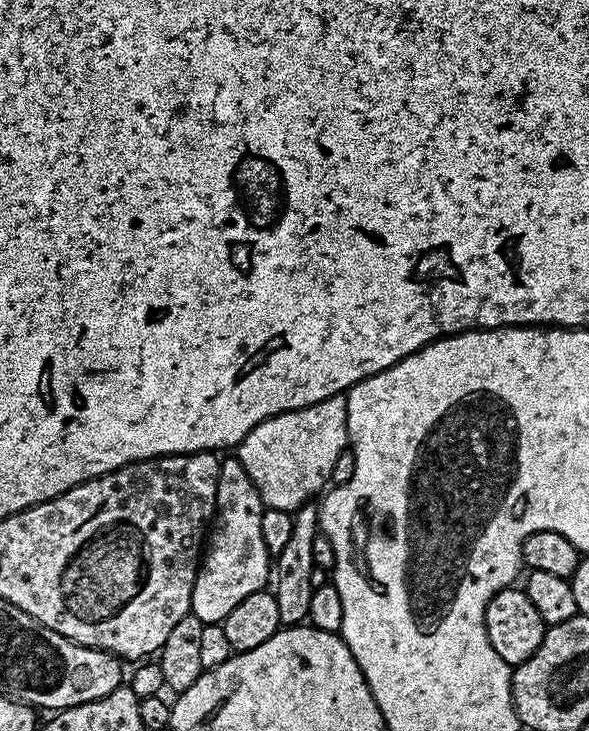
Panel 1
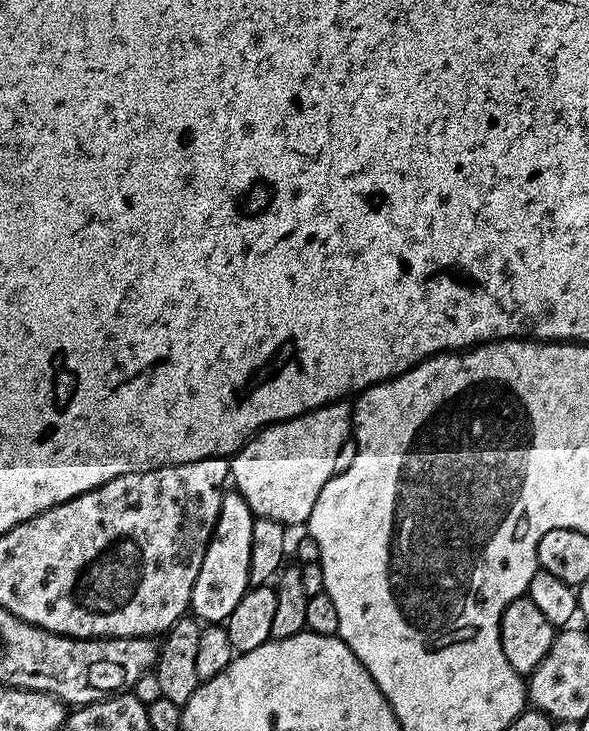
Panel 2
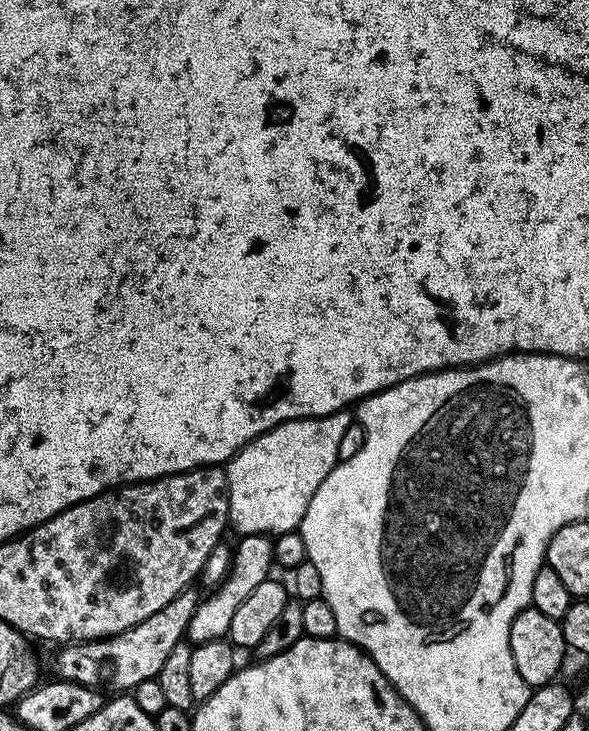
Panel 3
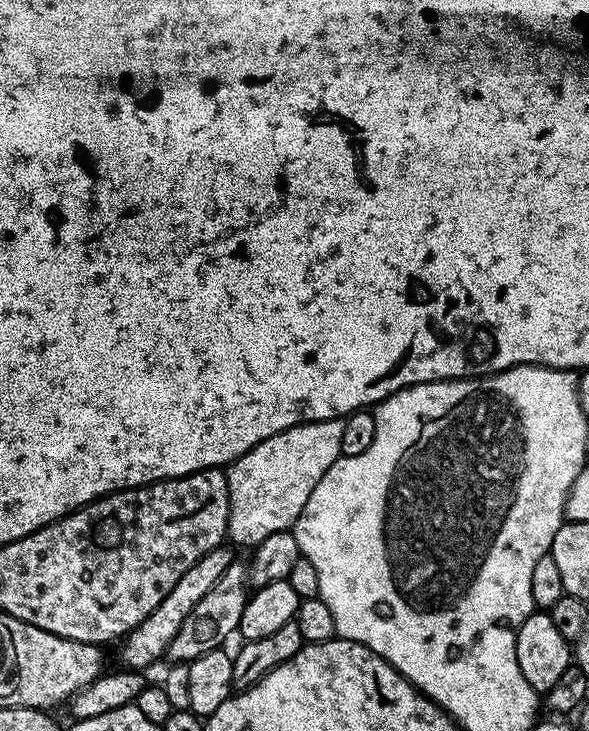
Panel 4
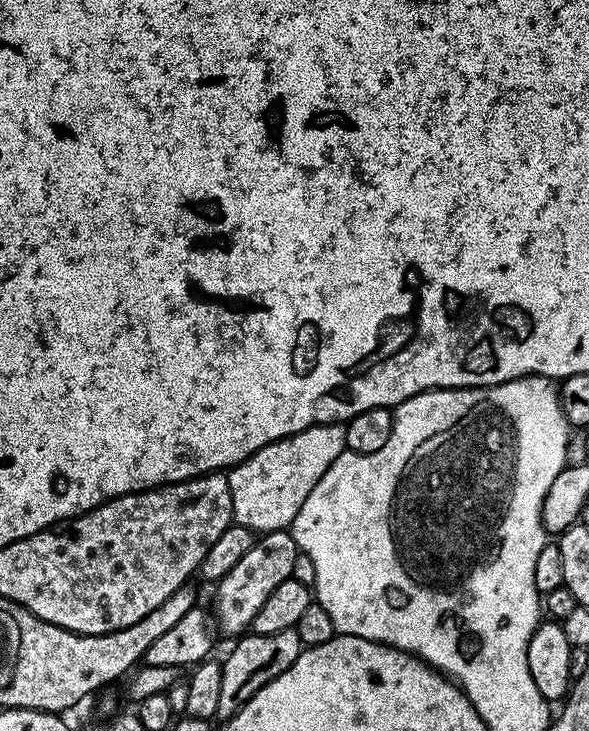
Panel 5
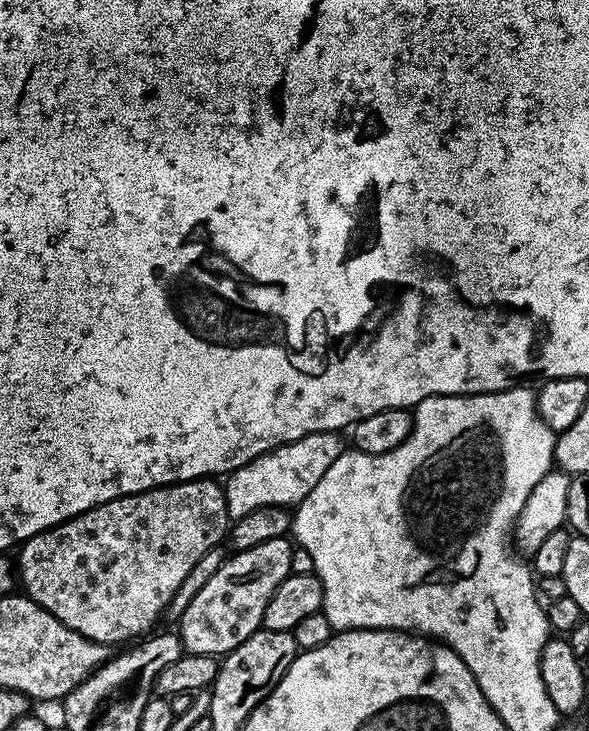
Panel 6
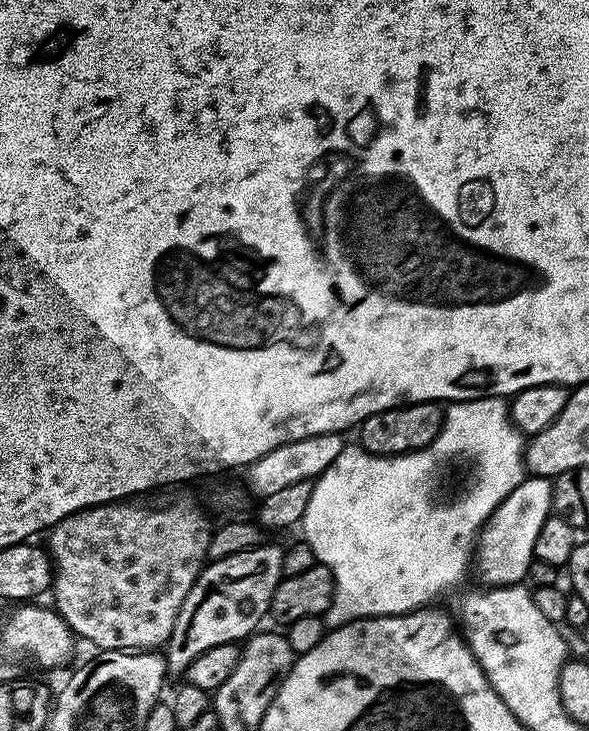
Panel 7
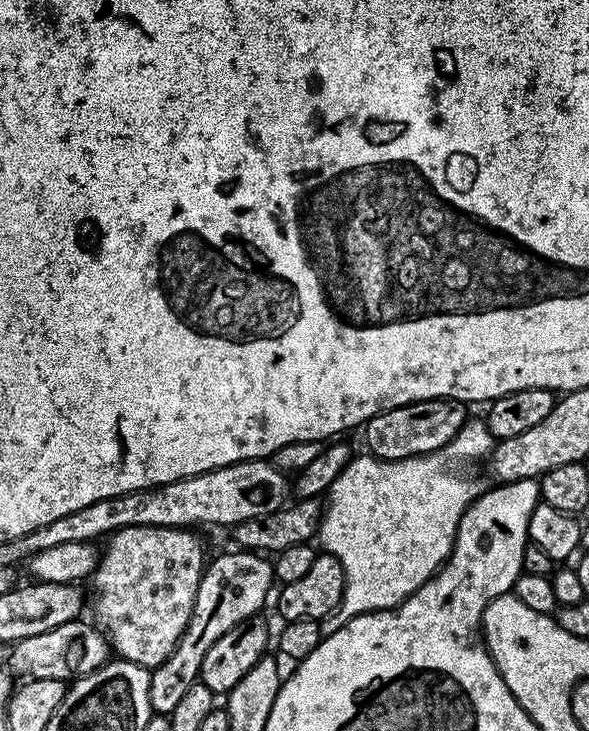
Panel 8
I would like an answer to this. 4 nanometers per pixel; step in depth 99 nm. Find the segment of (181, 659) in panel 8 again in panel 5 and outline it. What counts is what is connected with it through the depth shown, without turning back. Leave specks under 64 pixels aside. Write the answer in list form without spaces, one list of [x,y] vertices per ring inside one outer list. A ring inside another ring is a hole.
[[[287,529],[261,535],[255,546],[250,548],[249,553],[234,566],[234,569],[230,570],[230,573],[226,574],[223,579],[217,581],[214,600],[215,627],[219,631],[221,628],[226,635],[232,636],[231,638],[245,635],[252,627],[254,614],[258,614],[258,610],[273,593],[274,588],[291,577],[294,558],[298,552],[299,548],[293,540],[292,533]]]

